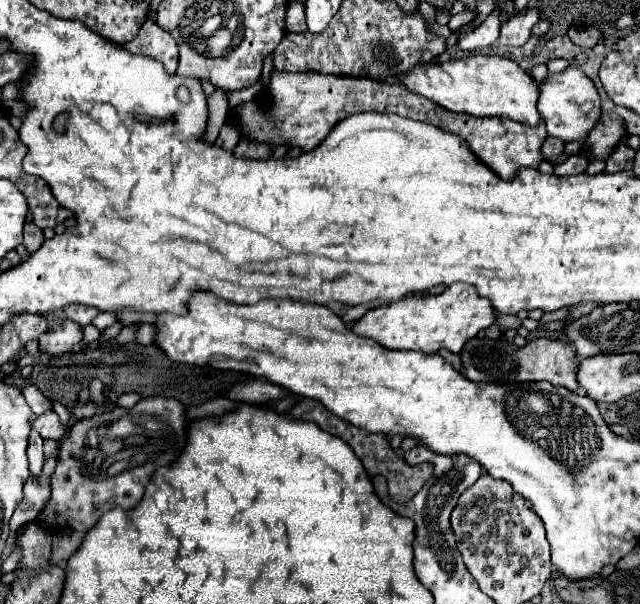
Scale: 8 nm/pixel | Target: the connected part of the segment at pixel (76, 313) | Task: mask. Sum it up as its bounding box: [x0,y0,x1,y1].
[64,304,98,326]

